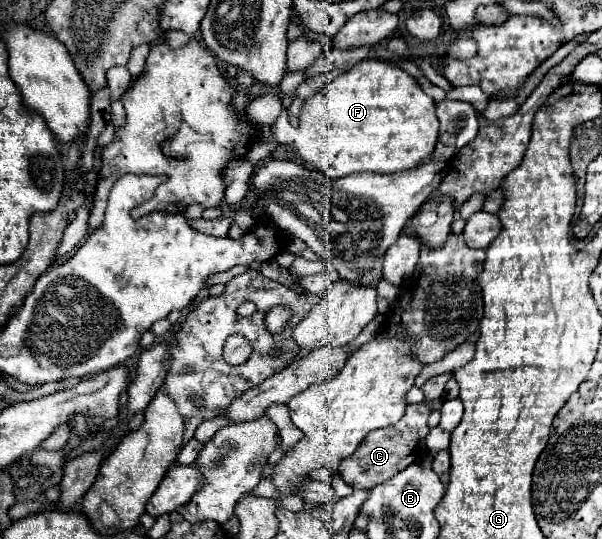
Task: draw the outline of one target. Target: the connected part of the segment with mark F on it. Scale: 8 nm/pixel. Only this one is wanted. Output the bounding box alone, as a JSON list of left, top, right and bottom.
[247,61,439,179]

